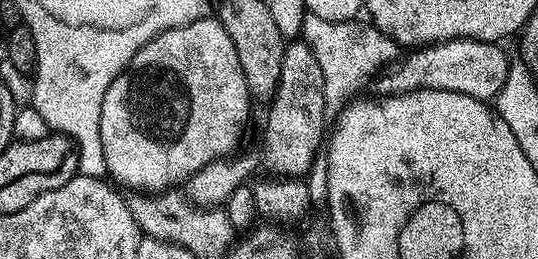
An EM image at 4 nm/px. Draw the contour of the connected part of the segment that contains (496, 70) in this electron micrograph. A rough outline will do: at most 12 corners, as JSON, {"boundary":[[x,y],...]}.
{"boundary":[[489,40],[408,51],[374,81],[383,98],[424,88],[491,102],[509,56]]}

